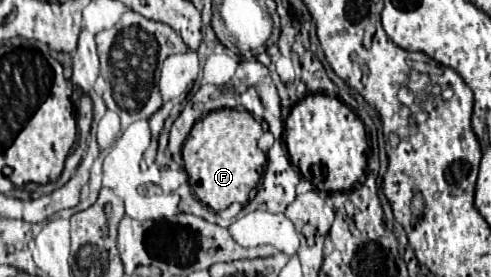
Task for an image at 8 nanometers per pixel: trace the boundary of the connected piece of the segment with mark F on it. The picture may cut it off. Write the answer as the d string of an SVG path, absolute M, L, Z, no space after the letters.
M215 110L201 118L189 132L183 144L183 164L189 176L189 186L197 198L211 210L219 212L233 202L247 204L267 168L267 156L257 146L263 130L247 110Z

